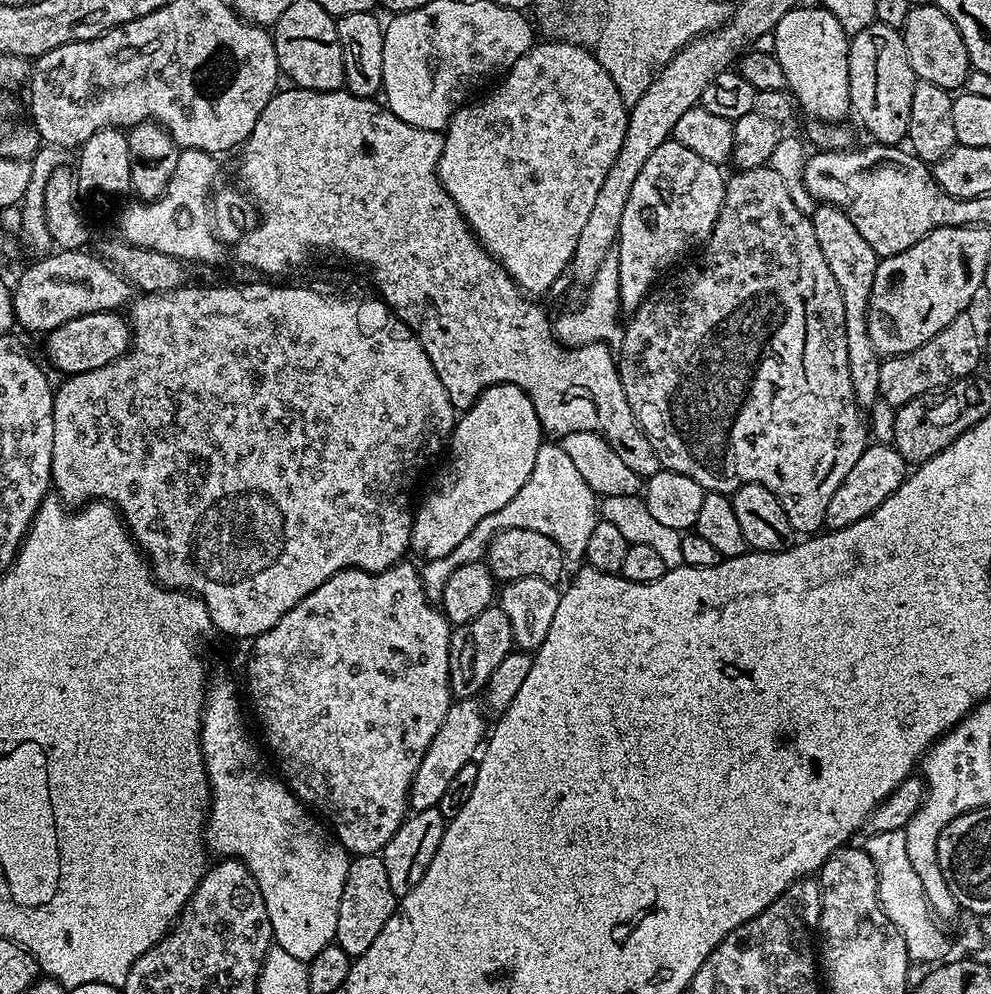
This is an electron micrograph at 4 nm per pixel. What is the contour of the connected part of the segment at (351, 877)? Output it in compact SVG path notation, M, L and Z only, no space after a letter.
M383 855L352 856L348 861L346 886L342 886L342 902L338 902L338 926L334 943L342 946L346 954L353 958L366 954L366 950L378 938L382 926L394 914L398 898L390 890L390 881L386 878L386 866Z

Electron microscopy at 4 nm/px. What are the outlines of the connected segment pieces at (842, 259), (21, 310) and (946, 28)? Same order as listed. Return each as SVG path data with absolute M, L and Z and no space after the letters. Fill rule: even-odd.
M820 204L813 213L812 225L818 238L818 246L822 246L822 258L826 258L826 266L830 266L830 274L834 274L834 282L838 282L838 290L842 290L842 306L846 314L846 358L850 362L850 386L854 386L854 398L857 405L871 406L880 399L880 365L881 353L874 350L874 342L870 342L868 329L868 307L870 306L870 290L874 290L874 274L878 257L875 250L858 234L854 222L846 218L841 208L832 204Z
M60 250L55 254L41 255L41 260L30 265L12 288L12 314L19 327L21 324L28 332L47 334L62 322L70 322L70 318L120 310L133 299L133 285L99 255L91 252L91 256L88 250Z
M925 2L917 8L909 7L902 35L906 42L906 55L910 58L910 66L917 80L934 82L934 86L949 90L959 89L963 85L970 71L966 42L962 42L958 26L950 22L950 18L936 3Z

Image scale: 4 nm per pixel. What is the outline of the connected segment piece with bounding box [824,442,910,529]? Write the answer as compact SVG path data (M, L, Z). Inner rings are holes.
M869 443L862 458L858 458L858 462L854 462L850 474L846 474L846 478L842 478L842 486L838 486L838 490L834 490L834 498L830 498L830 506L826 506L825 525L829 529L854 526L854 522L858 522L860 518L866 518L868 514L878 510L878 506L882 506L882 502L886 502L886 498L890 498L894 494L894 490L898 490L898 486L902 486L909 471L908 461L902 458L902 454L898 454L895 446Z

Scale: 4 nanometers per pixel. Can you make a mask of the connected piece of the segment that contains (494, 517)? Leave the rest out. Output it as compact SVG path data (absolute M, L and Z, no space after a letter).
M544 442L538 450L538 458L534 458L534 470L530 470L530 478L502 506L502 510L494 510L494 514L486 514L466 539L446 556L425 561L420 568L420 577L423 578L423 589L426 590L428 600L439 603L444 597L444 590L450 580L450 575L458 570L462 563L463 552L468 560L483 561L485 559L488 543L502 530L538 530L538 534L546 534L546 538L554 538L564 552L565 561L583 561L586 557L586 546L590 546L590 534L594 534L594 526L598 519L598 497L586 481L582 473L574 467L570 454L566 454L563 443Z

